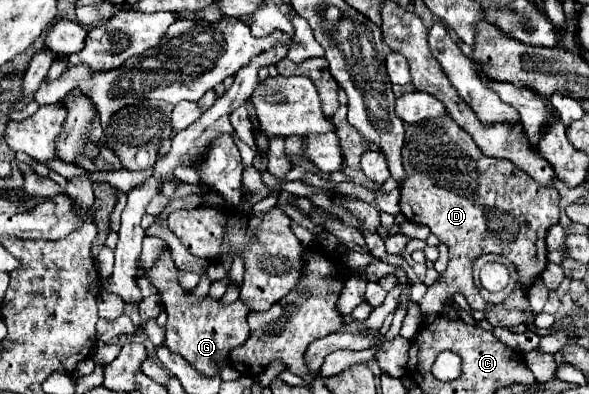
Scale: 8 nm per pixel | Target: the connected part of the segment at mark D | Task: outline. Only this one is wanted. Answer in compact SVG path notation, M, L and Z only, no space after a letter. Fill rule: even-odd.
M448 115L406 125L402 161L406 181L400 185L400 213L408 221L428 225L450 253L446 271L428 287L428 293L420 301L420 311L426 315L440 313L448 299L462 293L474 311L486 313L486 321L526 323L524 313L532 313L532 309L520 289L500 305L478 301L478 287L472 281L472 263L478 255L498 253L518 267L522 285L540 275L548 265L546 233L552 225L560 223L562 209L558 191L538 185L528 173L506 159L486 157L474 139Z

